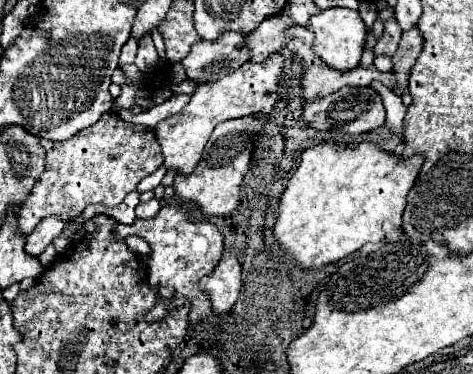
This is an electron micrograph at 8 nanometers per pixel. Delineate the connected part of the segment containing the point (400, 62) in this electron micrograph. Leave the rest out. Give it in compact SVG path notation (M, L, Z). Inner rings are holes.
M413 26L413 28L409 28L409 30L403 32L399 48L393 54L393 70L395 70L397 80L399 80L397 94L403 94L407 90L409 70L417 62L417 58L419 58L421 52L423 52L423 36L421 36L419 28Z

